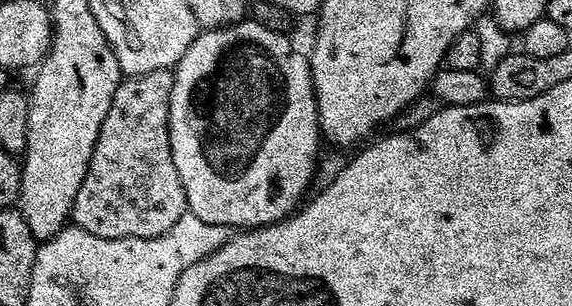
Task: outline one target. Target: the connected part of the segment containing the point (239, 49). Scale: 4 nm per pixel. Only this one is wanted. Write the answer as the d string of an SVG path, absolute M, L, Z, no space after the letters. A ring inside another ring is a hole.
M244 18L238 24L200 31L199 37L192 42L189 50L185 50L185 54L173 69L175 74L173 94L169 102L169 142L173 150L173 162L177 165L177 174L181 174L181 186L185 186L185 198L189 211L197 214L197 218L201 218L205 222L226 224L232 230L250 230L269 224L278 224L300 207L301 201L308 195L309 189L312 187L317 161L321 156L321 151L319 152L319 144L321 145L319 111L315 101L315 87L311 81L311 65L308 57L304 53L302 56L291 45L291 38L290 35L281 32L265 30L265 26L261 26L255 20Z

